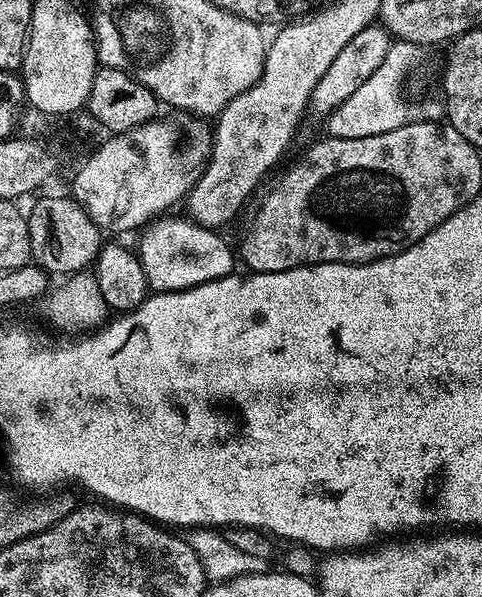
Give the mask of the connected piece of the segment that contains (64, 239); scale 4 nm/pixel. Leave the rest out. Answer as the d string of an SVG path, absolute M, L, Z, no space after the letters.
M47 195L32 205L26 212L29 225L29 245L34 266L42 267L48 276L66 277L90 268L94 264L101 246L101 232L85 214L74 198L58 199Z

